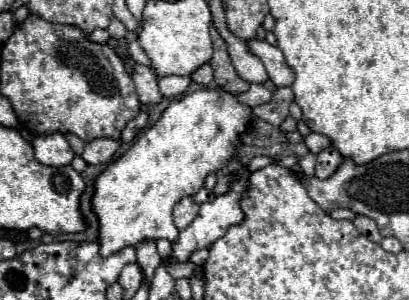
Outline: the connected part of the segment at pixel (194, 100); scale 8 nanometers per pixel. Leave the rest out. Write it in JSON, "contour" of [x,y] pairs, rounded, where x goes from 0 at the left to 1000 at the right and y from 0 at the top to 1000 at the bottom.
{"contour":[[[518,290],[518,297],[484,297],[469,310],[455,310],[445,330],[416,337],[416,350],[401,363],[396,390],[362,423],[323,483],[318,497],[254,577],[235,597],[235,643],[230,643],[230,710],[244,737],[244,843],[254,857],[303,830],[328,823],[357,797],[411,797],[430,803],[435,763],[421,737],[421,690],[450,663],[469,657],[489,623],[499,623],[499,603],[513,577],[533,577],[553,557],[553,543],[582,510],[587,457],[611,430],[621,403],[616,357],[587,343],[577,317]]]}

